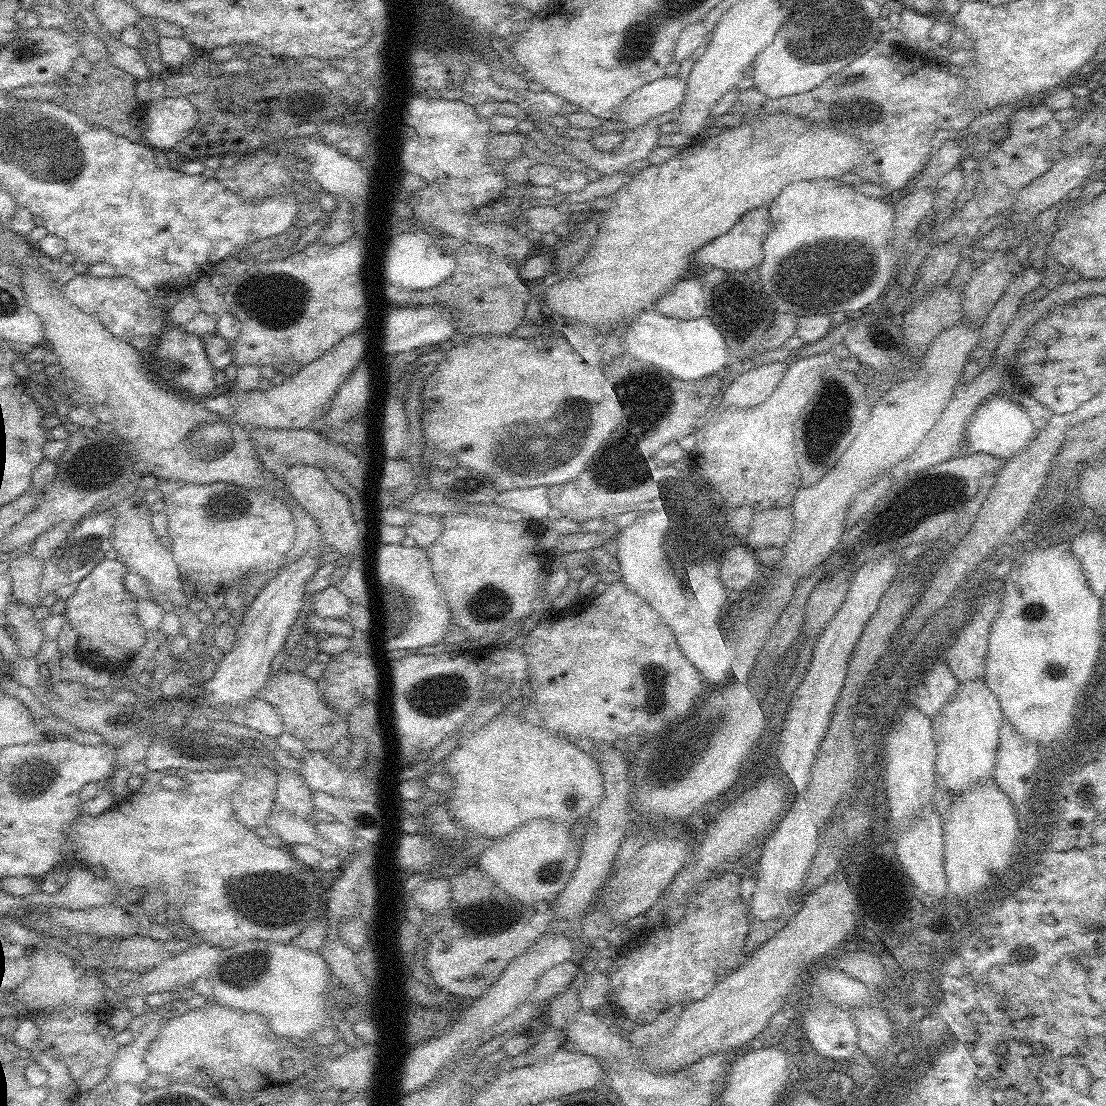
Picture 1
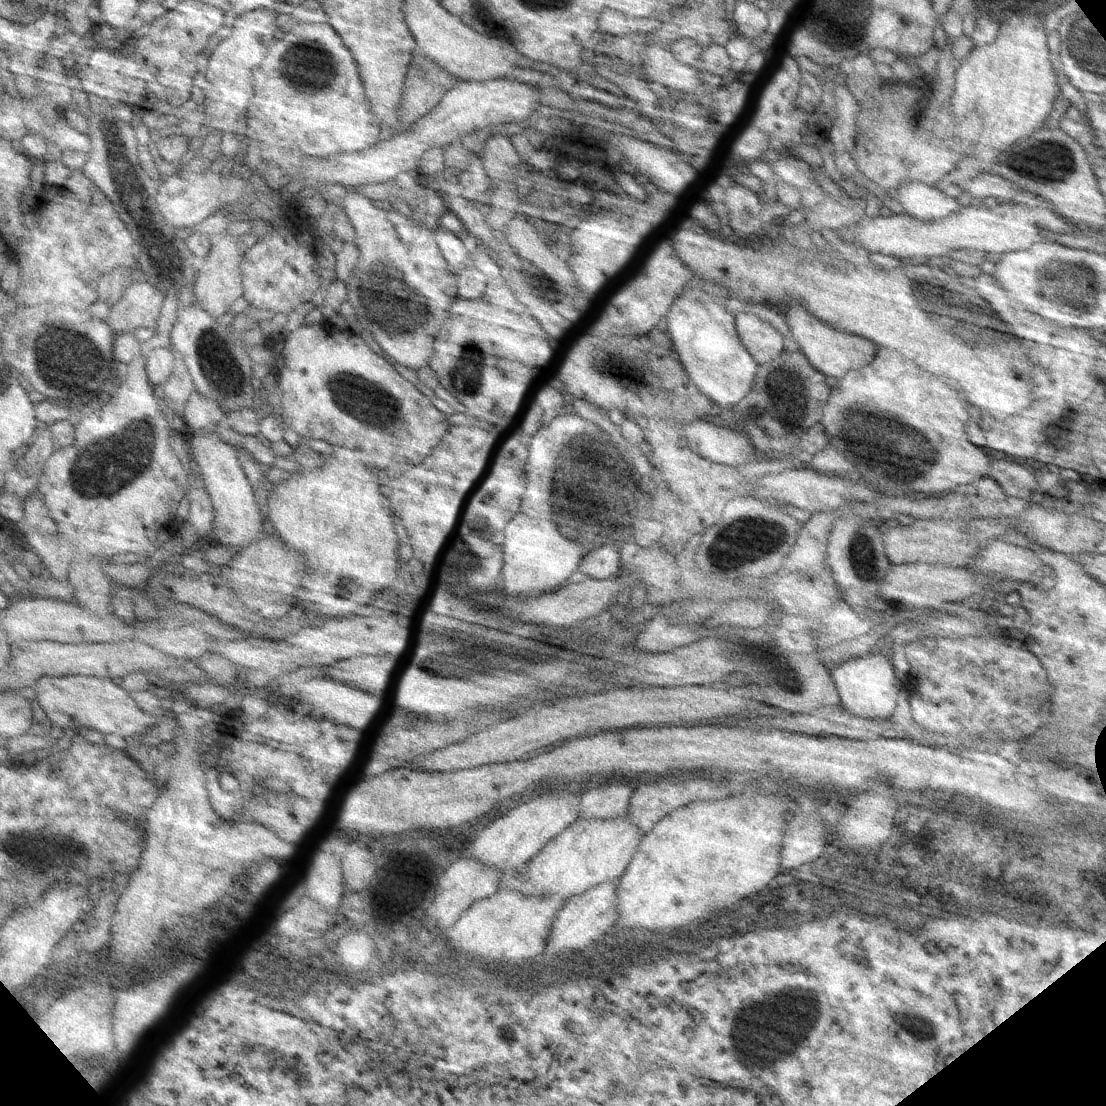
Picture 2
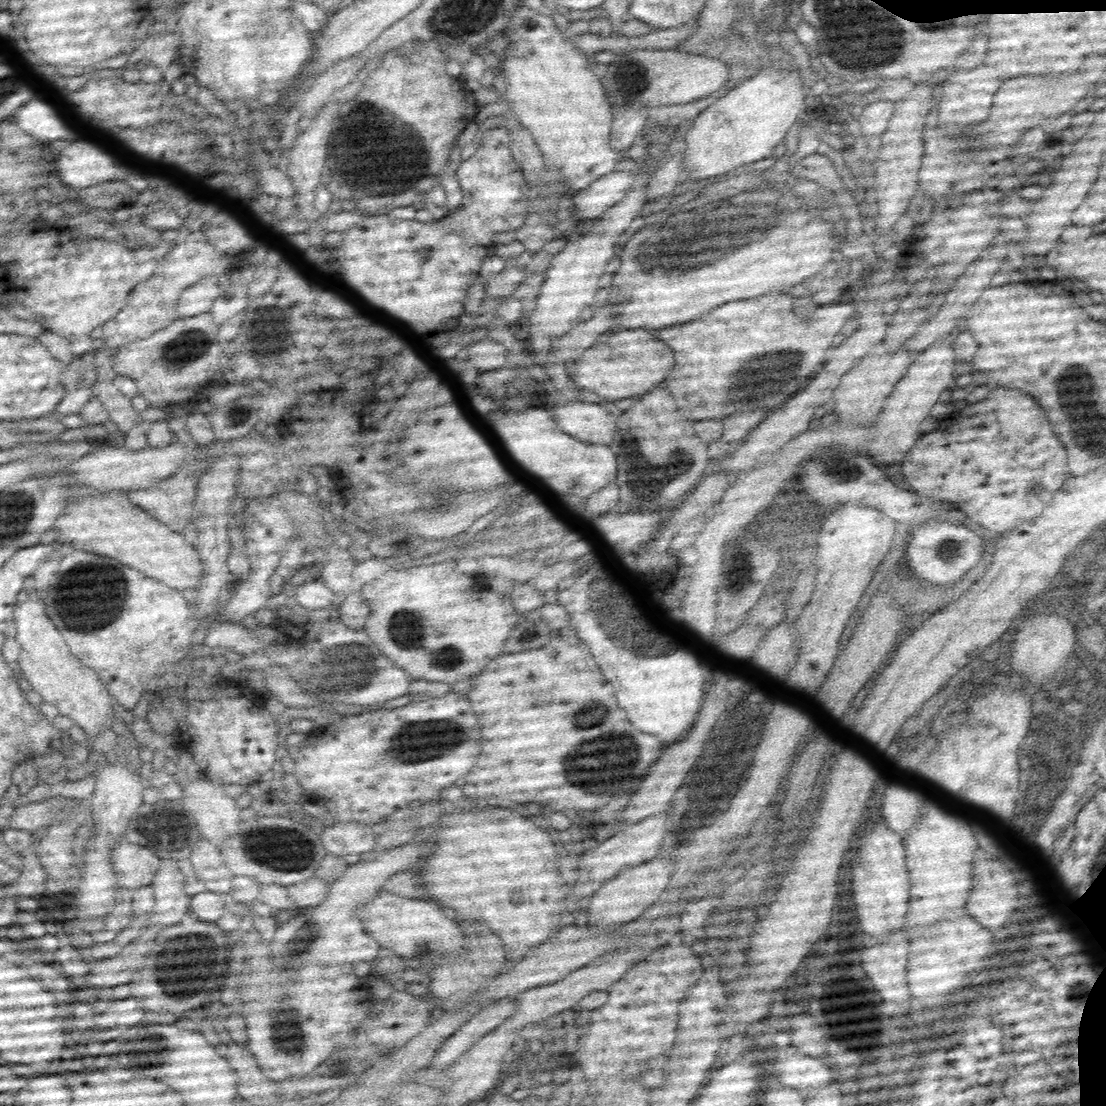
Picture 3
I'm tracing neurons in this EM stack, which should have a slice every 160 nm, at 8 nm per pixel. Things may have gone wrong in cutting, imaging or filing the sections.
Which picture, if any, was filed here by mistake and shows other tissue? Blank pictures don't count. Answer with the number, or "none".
none

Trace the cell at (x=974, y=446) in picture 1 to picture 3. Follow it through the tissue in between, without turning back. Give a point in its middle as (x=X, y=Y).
(x=941, y=552)

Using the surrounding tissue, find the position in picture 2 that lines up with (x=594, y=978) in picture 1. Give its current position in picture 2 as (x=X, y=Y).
(x=238, y=689)

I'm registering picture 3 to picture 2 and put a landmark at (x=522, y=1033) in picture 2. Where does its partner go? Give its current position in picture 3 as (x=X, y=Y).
(x=1042, y=972)

